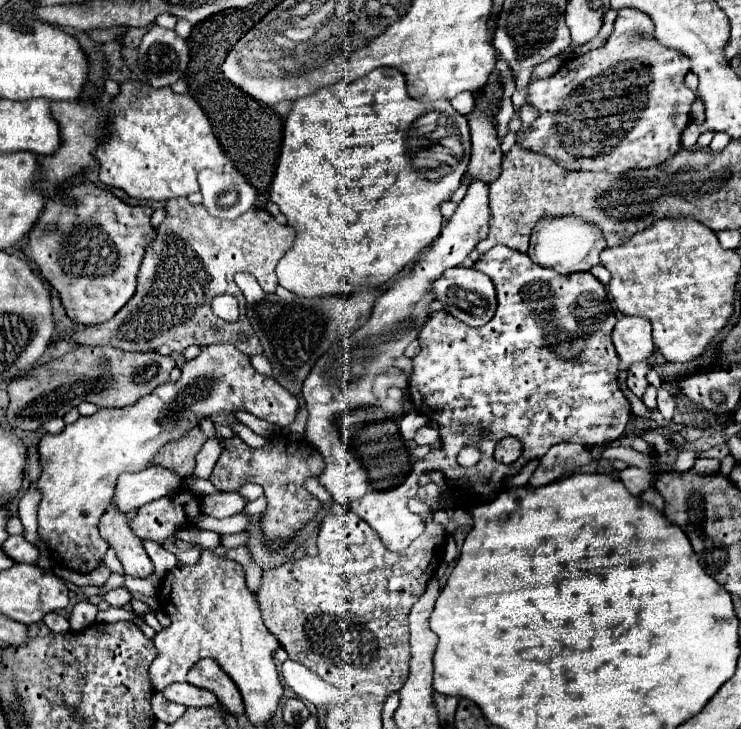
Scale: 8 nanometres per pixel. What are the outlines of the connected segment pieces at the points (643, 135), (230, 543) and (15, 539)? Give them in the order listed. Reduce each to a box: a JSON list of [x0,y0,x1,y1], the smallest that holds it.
[[516,8,696,176],[222,532,248,550],[2,536,38,564]]

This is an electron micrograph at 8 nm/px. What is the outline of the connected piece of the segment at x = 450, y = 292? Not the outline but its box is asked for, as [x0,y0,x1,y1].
[432,268,496,326]

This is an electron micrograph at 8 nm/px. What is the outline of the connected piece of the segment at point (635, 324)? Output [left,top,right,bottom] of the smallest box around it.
[612,316,654,364]

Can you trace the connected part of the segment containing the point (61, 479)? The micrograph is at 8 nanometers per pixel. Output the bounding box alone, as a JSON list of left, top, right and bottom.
[36,344,298,572]

